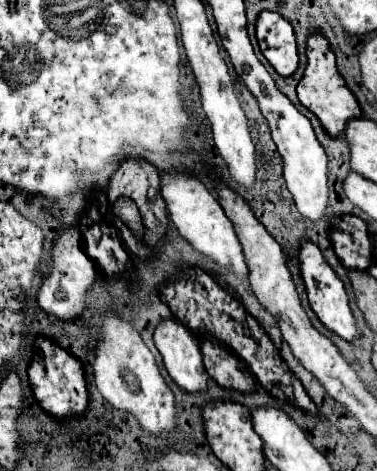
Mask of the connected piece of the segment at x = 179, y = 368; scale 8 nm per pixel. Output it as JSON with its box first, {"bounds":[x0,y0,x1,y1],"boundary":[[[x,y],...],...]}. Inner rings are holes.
{"bounds":[154,320,210,394],"boundary":[[[164,320],[154,332],[154,342],[170,378],[182,390],[190,394],[208,390],[210,376],[202,362],[202,350],[188,328],[182,328],[176,320]]]}

